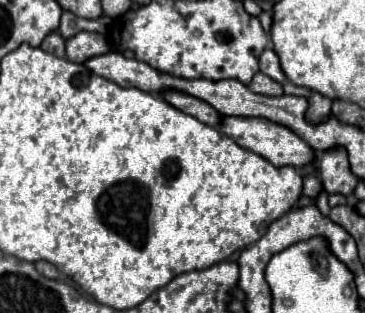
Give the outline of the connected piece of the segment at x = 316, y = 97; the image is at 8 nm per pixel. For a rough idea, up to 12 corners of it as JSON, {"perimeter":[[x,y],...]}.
{"perimeter":[[319,92],[309,98],[305,114],[313,124],[327,122],[331,100]]}

